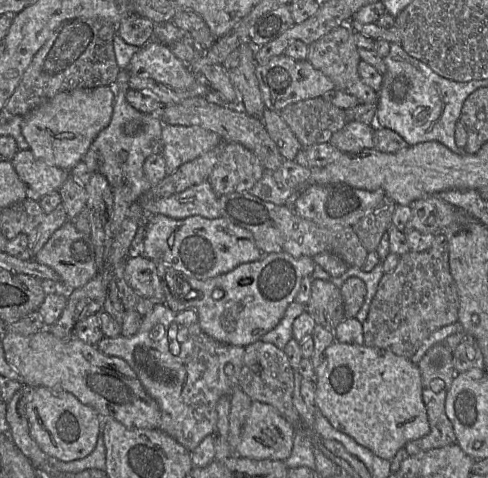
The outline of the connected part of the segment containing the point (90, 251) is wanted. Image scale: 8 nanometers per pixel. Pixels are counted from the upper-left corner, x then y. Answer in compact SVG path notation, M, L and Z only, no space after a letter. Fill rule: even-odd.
M73 220L67 221L53 233L37 253L35 259L52 268L60 276L60 282L68 291L83 287L100 272L96 261L95 247L90 235L80 232L75 227Z

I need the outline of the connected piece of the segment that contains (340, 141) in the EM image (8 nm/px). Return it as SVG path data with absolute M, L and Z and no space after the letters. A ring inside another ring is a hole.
M352 121L336 132L329 143L343 153L374 148L374 131L375 125Z

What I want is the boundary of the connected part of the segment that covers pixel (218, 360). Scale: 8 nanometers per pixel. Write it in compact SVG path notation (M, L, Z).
M156 304L153 310L143 318L142 325L135 335L131 337L120 335L116 338L104 337L96 344L96 347L103 354L119 357L131 366L137 374L145 391L157 402L160 408L161 418L158 430L174 438L190 452L192 452L206 436L213 434L217 422L216 407L219 398L222 396L230 396L236 388L240 387L239 376L243 366L245 348L243 346L221 343L206 335L200 328L197 314L190 309L182 312L174 312L165 304Z

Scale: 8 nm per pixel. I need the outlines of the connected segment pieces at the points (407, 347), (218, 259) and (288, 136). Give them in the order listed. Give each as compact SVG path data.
M445 235L435 236L432 246L423 252L408 252L400 256L391 273L384 273L370 304L366 320L362 323L364 345L390 351L410 359L422 342L438 329L458 322L459 297L449 266L449 246Z
M162 214L152 215L145 220L141 254L198 280L214 278L240 264L258 261L264 255L256 246L250 231L222 216L216 219L201 216L173 219Z
M265 108L261 120L283 158L294 161L299 151L304 149L304 147L280 113Z

